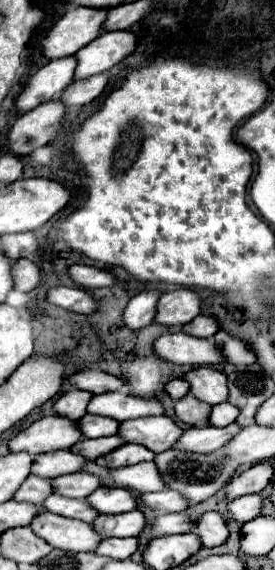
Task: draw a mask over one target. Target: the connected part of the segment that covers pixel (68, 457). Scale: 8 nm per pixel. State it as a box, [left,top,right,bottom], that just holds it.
[31,449,87,479]

